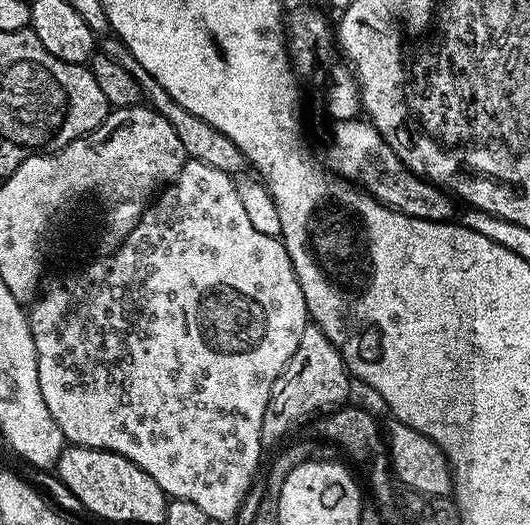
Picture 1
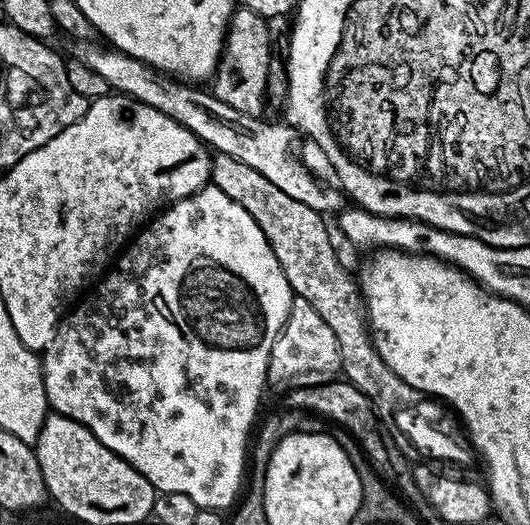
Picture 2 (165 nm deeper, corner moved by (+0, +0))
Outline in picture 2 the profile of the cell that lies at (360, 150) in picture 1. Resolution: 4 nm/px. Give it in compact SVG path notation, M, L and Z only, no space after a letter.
M84 42L74 52L75 59L86 62L90 70L102 74L106 78L109 89L113 93L131 96L133 100L140 100L146 106L154 106L154 110L162 110L174 122L186 126L203 144L207 144L213 153L230 154L230 158L238 158L238 162L246 162L246 166L254 166L258 174L270 178L278 190L290 194L290 198L310 206L310 210L321 214L339 213L345 207L346 197L339 187L331 183L323 184L318 177L300 161L296 153L297 129L287 122L271 124L268 120L260 120L259 115L242 114L242 110L234 110L234 106L226 106L211 91L193 86L188 82L181 82L163 72L151 68L138 58L127 56L117 48L103 46L99 48L96 42Z

